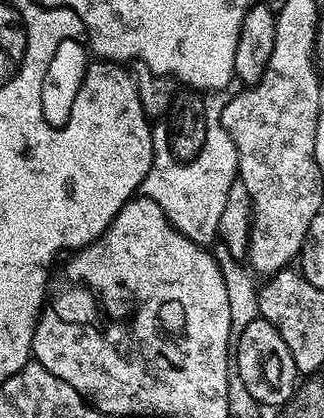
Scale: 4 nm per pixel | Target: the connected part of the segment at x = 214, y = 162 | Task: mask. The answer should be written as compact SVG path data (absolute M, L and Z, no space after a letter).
M234 87L208 93L205 96L204 117L206 137L195 158L187 161L175 158L173 134L164 125L153 128L153 156L150 170L141 184L140 193L151 198L163 210L173 228L196 244L212 245L218 239L219 219L231 184L238 179L238 151L220 121L220 111L236 95Z

